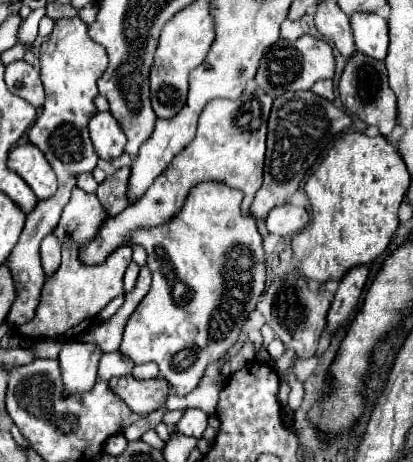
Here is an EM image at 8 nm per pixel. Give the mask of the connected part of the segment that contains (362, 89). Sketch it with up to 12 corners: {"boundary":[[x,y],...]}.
{"boundary":[[354,52],[340,100],[350,114],[390,136],[396,94],[386,64]]}

